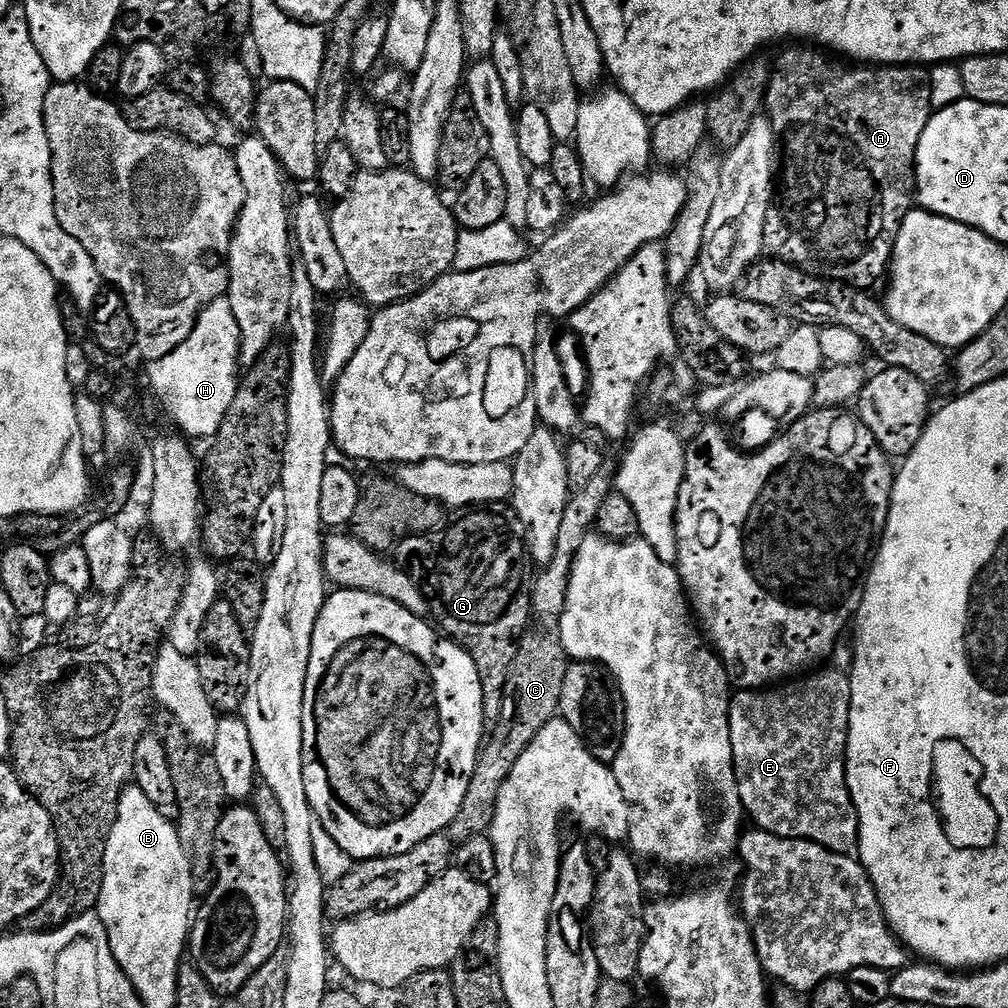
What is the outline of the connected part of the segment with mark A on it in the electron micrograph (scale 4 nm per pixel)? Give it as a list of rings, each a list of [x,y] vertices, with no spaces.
[[[788,46],[780,57],[772,60],[772,77],[764,92],[766,115],[772,121],[776,139],[778,161],[778,187],[774,192],[774,203],[768,212],[768,224],[764,228],[764,252],[773,260],[793,264],[811,276],[837,280],[861,290],[875,289],[880,279],[885,279],[892,263],[892,248],[900,233],[902,222],[917,203],[916,155],[918,142],[922,142],[922,130],[930,122],[933,106],[930,102],[931,71],[914,64],[877,64],[875,66],[853,66],[816,46]]]

